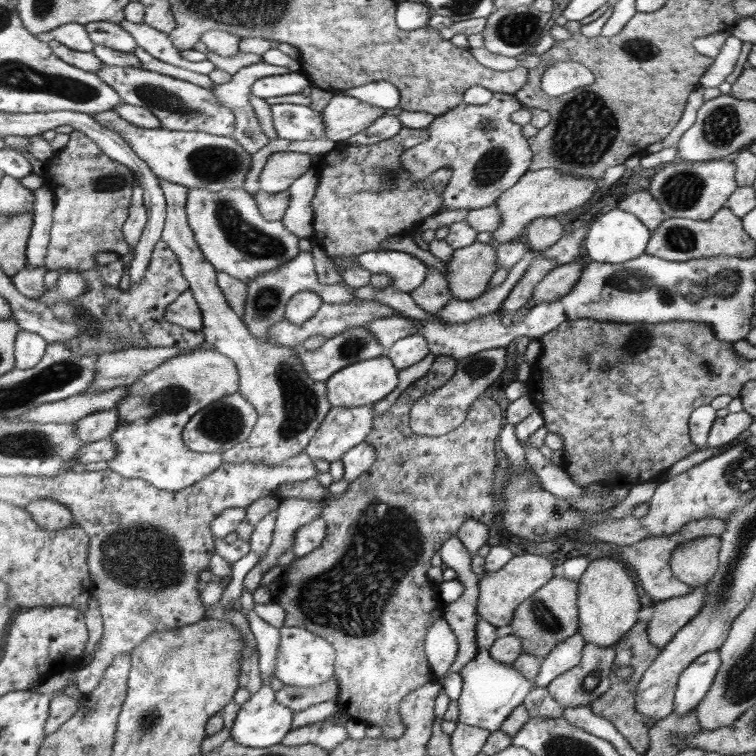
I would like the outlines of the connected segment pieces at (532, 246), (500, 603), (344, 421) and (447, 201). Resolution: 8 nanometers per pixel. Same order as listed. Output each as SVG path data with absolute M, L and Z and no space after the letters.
M540 217L526 225L523 240L529 251L545 252L564 235L562 224L555 217Z
M536 554L514 555L500 570L484 573L478 581L477 614L496 628L511 624L516 608L554 576L552 562Z
M373 405L361 407L330 407L326 418L305 448L313 461L324 459L329 463L342 458L353 446L363 443L372 430Z
M494 92L492 98L482 106L474 106L462 101L453 110L436 116L427 127L428 141L407 149L400 158L400 164L420 182L432 172L440 168L450 168L453 176L444 190L444 206L446 210L476 210L495 204L496 199L529 170L533 153L527 139L522 135L521 127L510 120L510 116L522 108L521 102L512 94Z

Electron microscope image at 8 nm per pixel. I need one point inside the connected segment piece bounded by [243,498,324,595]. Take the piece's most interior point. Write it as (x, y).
(292, 513)

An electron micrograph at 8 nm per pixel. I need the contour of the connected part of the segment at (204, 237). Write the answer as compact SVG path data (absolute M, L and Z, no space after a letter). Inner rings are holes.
M236 188L211 194L207 189L187 192L186 216L206 261L248 284L256 276L272 272L299 256L299 239L280 221L264 220L253 196Z

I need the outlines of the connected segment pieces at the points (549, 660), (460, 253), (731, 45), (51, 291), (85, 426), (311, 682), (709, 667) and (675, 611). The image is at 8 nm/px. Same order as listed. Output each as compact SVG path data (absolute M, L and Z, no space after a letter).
M578 634L556 644L557 646L539 665L539 672L536 675L534 685L538 688L547 688L554 678L579 665L585 644L584 639Z
M478 242L464 248L454 249L452 259L446 264L448 273L445 277L448 281L448 288L450 288L450 294L454 296L454 299L458 300L473 300L484 293L490 283L490 277L498 266L494 248L490 244Z
M734 35L728 36L720 49L718 56L699 78L699 84L704 88L719 87L726 77L734 70L734 65L741 53L742 41Z
M74 268L62 269L62 274L58 276L54 288L44 288L40 302L54 310L54 303L62 301L62 299L72 299L82 295L82 291L86 291L88 282L82 278L82 274Z
M116 408L100 409L84 416L79 421L73 422L74 436L78 440L91 443L100 439L108 439L114 433L118 424L118 411Z
M283 626L279 634L274 673L285 685L314 688L334 676L335 651L328 640L294 626Z
M714 650L698 656L686 670L680 673L673 712L678 716L686 716L692 710L695 711L702 698L706 696L706 692L710 690L720 666L720 654Z
M694 587L687 596L658 601L654 614L647 622L647 638L662 651L668 642L685 626L702 607L704 587Z

